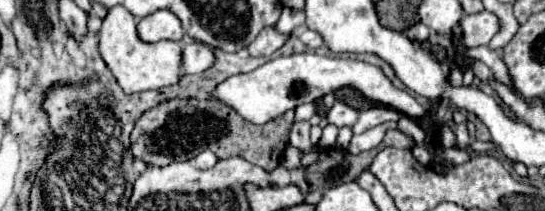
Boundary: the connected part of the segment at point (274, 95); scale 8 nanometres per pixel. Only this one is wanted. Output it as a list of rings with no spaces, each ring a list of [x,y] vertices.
[[[314,52],[304,54],[292,54],[286,58],[274,58],[260,68],[248,72],[248,74],[236,74],[230,76],[226,82],[218,84],[214,90],[214,98],[222,100],[224,104],[232,106],[242,118],[246,118],[252,124],[266,124],[268,120],[282,116],[288,110],[294,110],[300,104],[316,102],[324,98],[326,94],[336,92],[342,86],[352,86],[360,90],[366,98],[386,104],[410,118],[424,118],[428,110],[416,102],[414,96],[410,96],[406,90],[398,90],[392,86],[388,76],[382,72],[382,68],[374,64],[366,64],[360,60],[350,58],[328,58],[318,56]]]

